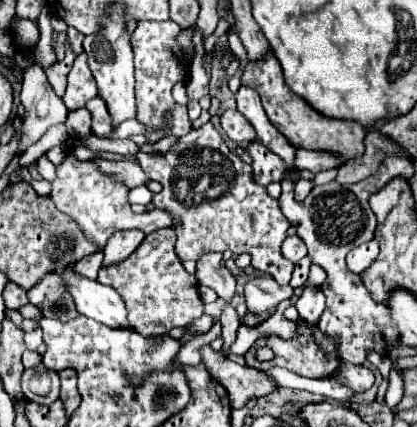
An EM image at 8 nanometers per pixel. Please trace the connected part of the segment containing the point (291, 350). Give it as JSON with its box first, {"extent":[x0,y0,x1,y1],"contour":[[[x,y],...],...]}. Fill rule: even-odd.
{"extent":[244,320,340,378],"contour":[[[300,320],[298,328],[300,328],[300,330],[298,330],[298,336],[296,336],[294,340],[280,340],[280,338],[276,338],[276,336],[272,336],[272,338],[260,338],[260,340],[244,354],[246,364],[252,366],[252,368],[256,368],[256,370],[268,370],[268,368],[272,368],[272,366],[280,366],[280,368],[286,368],[286,370],[296,372],[296,374],[300,374],[300,376],[306,376],[306,378],[326,378],[326,376],[332,376],[332,374],[338,370],[338,364],[340,364],[338,354],[336,354],[336,340],[326,338],[320,330],[316,330],[316,326],[312,326],[312,324],[304,322],[304,320]],[[266,346],[274,352],[274,358],[268,360],[268,362],[260,362],[260,360],[256,358],[256,350],[258,350],[258,348],[266,348]]]}

